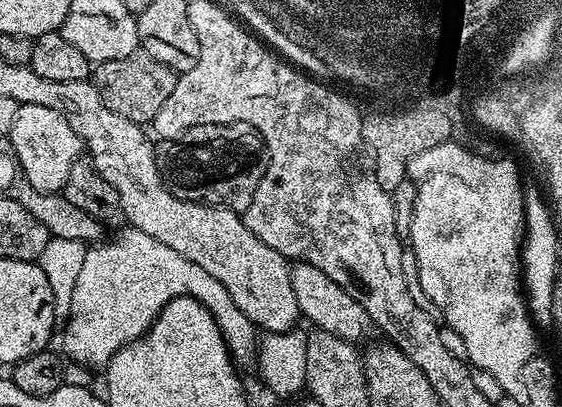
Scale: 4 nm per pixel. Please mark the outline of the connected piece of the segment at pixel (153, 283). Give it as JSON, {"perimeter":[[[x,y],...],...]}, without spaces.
{"perimeter":[[[126,229],[120,232],[116,242],[103,240],[88,245],[77,284],[73,287],[71,314],[62,327],[62,353],[83,366],[106,367],[122,346],[146,334],[169,300],[188,297],[197,299],[211,310],[232,359],[239,364],[254,363],[257,328],[247,319],[245,312],[229,300],[229,292],[225,292],[205,268],[173,252],[169,244],[161,244],[161,240],[153,240],[153,236],[145,236],[140,230]]]}

